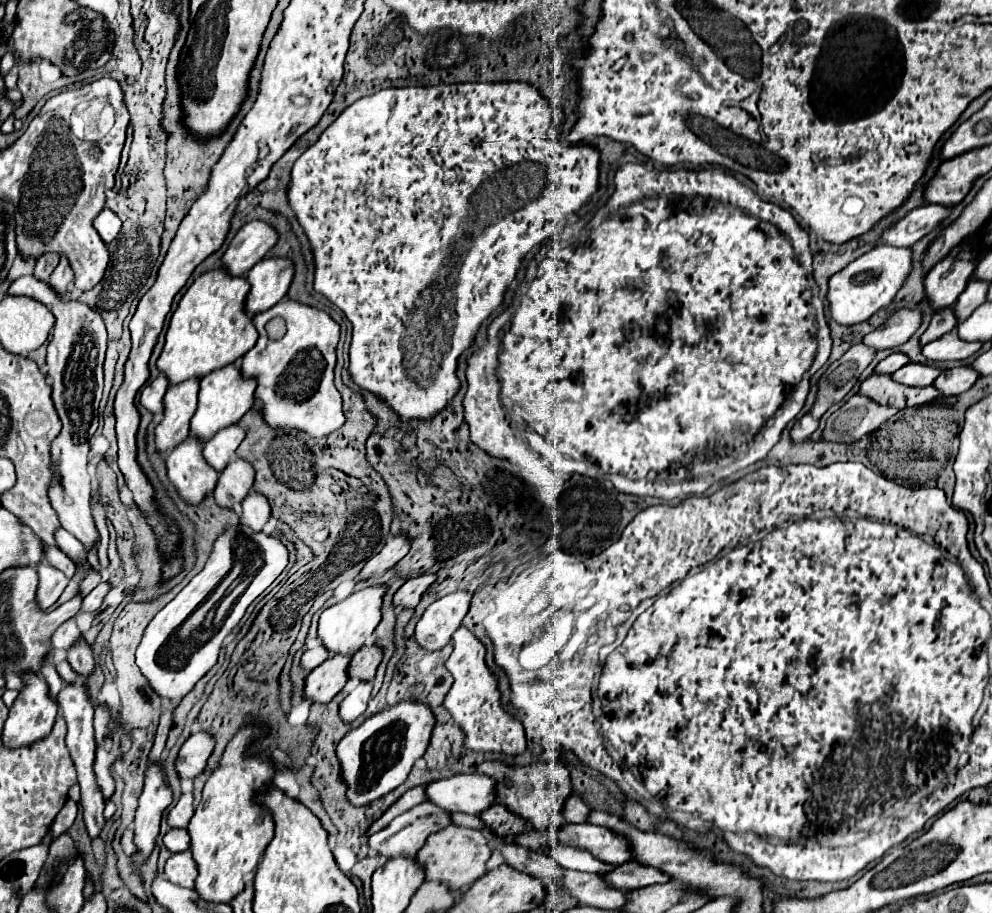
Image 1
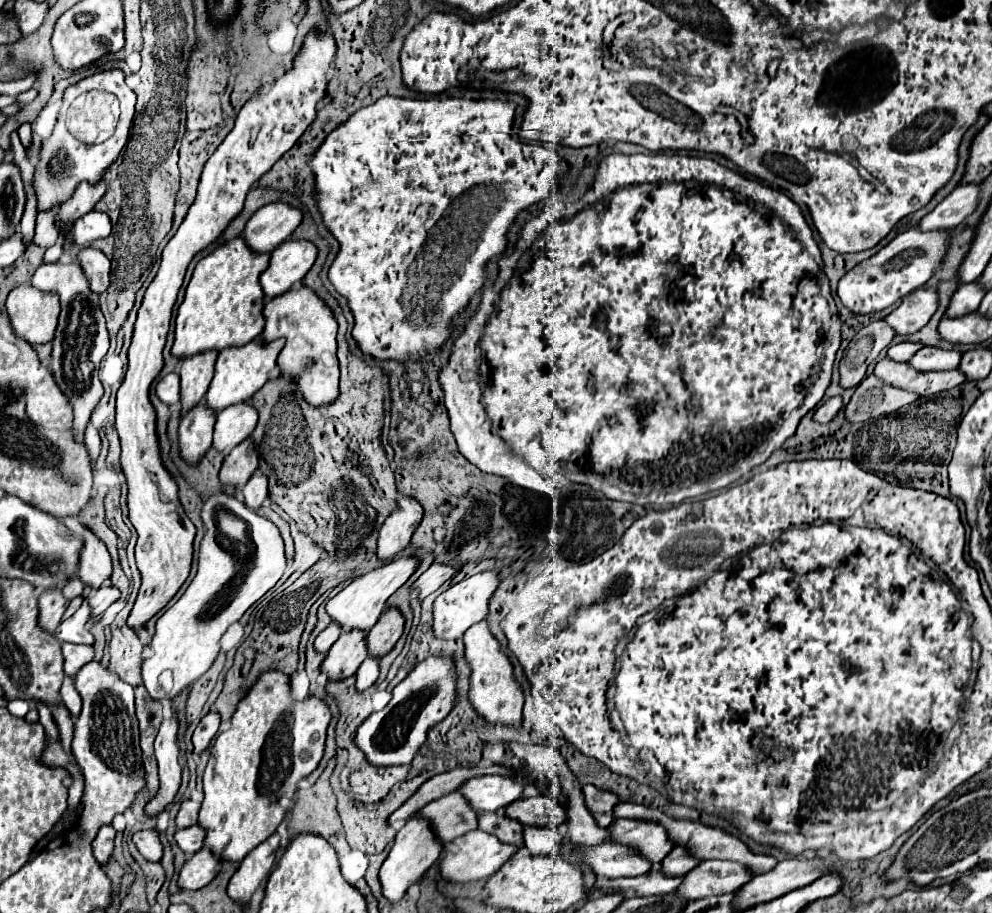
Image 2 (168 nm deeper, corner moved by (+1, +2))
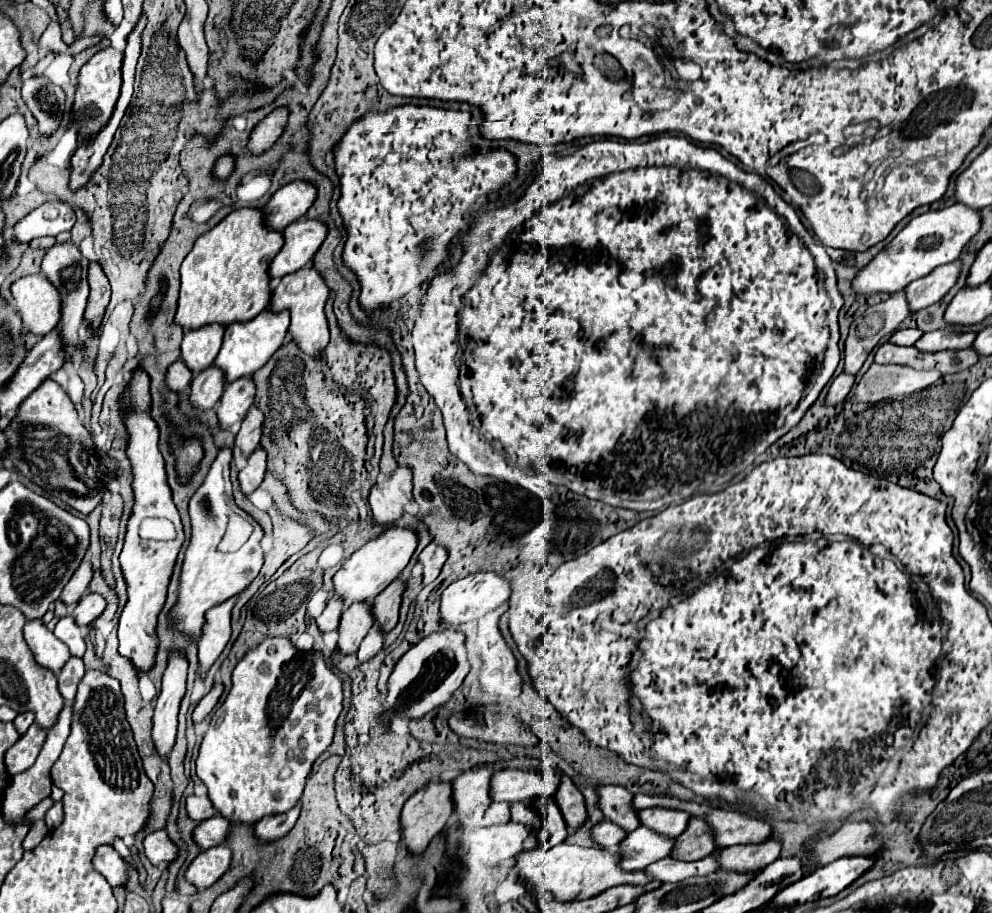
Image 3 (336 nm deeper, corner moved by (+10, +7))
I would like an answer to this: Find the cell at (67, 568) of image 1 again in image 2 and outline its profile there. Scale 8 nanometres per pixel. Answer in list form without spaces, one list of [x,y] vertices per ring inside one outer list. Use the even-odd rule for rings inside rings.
[[[75,577],[75,579],[67,581],[67,585],[63,587],[63,597],[65,597],[65,601],[71,601],[73,597],[79,597],[79,595],[83,595],[83,583],[79,581],[79,577]]]

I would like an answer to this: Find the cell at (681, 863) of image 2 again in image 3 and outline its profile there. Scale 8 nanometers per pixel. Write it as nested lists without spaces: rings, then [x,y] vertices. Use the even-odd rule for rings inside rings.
[[[690,818],[686,830],[676,838],[670,856],[676,860],[690,862],[690,860],[706,858],[714,850],[716,846],[712,842],[712,834],[706,822],[702,822],[702,818]]]

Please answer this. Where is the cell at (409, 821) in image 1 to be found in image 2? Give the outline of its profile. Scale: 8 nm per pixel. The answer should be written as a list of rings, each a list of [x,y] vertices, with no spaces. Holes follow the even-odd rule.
[[[449,793],[431,801],[417,811],[417,815],[423,815],[427,821],[431,821],[431,827],[441,841],[453,841],[459,835],[477,829],[477,813],[469,807],[461,793]]]

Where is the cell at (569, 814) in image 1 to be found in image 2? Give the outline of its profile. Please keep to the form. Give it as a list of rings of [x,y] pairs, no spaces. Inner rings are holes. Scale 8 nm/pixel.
[[[585,785],[583,797],[585,797],[587,809],[591,811],[591,815],[595,817],[599,827],[609,827],[615,821],[613,809],[615,809],[615,803],[619,803],[619,797],[615,793],[603,791],[595,785]]]

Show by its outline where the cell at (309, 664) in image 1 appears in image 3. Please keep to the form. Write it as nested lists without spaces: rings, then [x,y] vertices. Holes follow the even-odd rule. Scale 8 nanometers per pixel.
[[[332,596],[324,608],[324,612],[316,618],[316,624],[320,628],[322,634],[326,632],[332,632],[338,628],[338,622],[340,622],[340,614],[342,614],[342,600]]]

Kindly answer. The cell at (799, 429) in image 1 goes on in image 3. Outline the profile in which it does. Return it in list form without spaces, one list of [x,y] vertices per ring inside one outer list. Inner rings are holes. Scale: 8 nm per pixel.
[[[840,374],[840,376],[832,382],[832,386],[828,388],[828,394],[826,394],[826,400],[824,400],[826,406],[836,406],[836,404],[840,404],[840,402],[848,396],[852,384],[854,384],[854,376],[850,376],[850,374]]]

